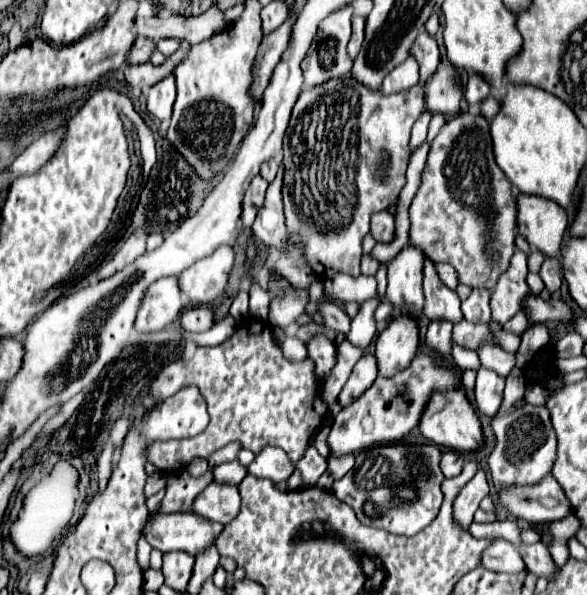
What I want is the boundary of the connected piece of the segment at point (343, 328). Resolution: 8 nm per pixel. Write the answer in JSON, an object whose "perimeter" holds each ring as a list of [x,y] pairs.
{"perimeter":[[[323,304],[319,306],[321,314],[325,316],[325,326],[339,332],[339,334],[345,334],[347,336],[347,330],[351,326],[351,318],[347,316],[347,312],[335,304]]]}

